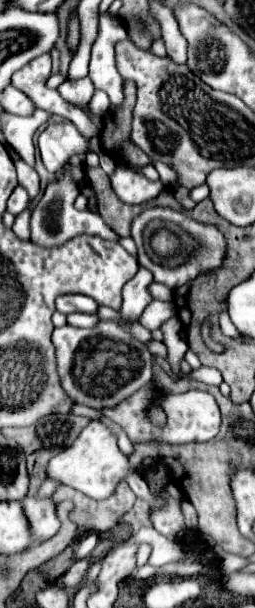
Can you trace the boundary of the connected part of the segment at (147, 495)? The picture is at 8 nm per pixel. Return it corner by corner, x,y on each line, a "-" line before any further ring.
90,421
90,425
78,435
74,445
68,447
66,451
58,453
48,463
48,477
54,477
54,479
62,481
64,485
78,489
78,491
82,491
84,495
88,495
92,499
106,499
114,493
118,481
128,481
128,485
132,487
132,491
138,497
146,499
150,507
156,505
158,497
150,493
148,483
144,481
144,477
138,471
132,469
126,455
118,449
116,441
118,441
118,437
102,421

